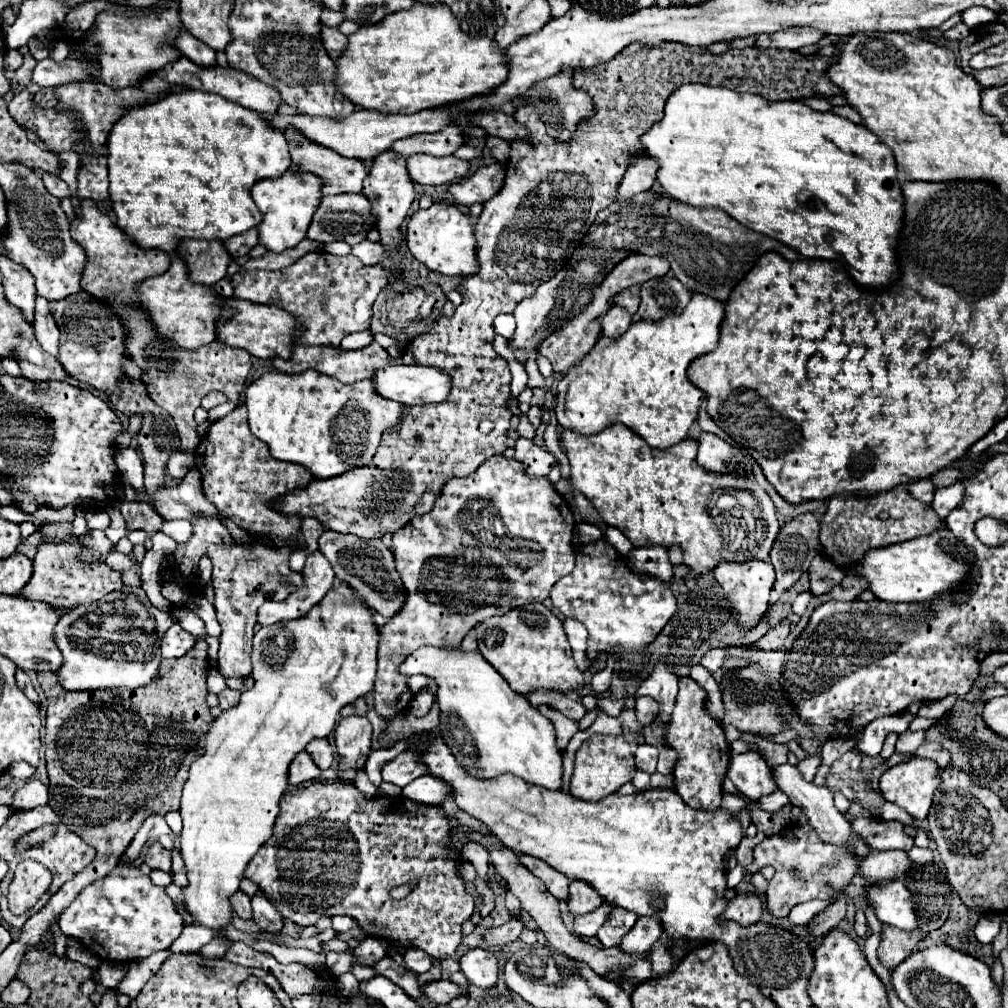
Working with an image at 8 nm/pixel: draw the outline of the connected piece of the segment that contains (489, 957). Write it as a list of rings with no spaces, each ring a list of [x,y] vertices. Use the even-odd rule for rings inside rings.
[[[474,948],[462,956],[460,970],[466,974],[470,984],[488,990],[488,988],[494,988],[498,982],[500,964],[498,964],[498,958],[490,950]]]

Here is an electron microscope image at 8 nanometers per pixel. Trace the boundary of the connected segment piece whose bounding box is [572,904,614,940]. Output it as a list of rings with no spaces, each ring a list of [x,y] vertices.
[[[602,904],[598,910],[594,910],[594,914],[584,914],[582,918],[576,918],[576,920],[572,922],[572,932],[574,932],[578,938],[582,938],[582,940],[596,936],[598,928],[606,922],[608,912],[610,912],[612,908],[614,908],[614,906],[610,906],[610,904]]]

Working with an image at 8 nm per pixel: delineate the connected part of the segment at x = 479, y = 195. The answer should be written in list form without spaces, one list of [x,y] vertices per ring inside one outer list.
[[[496,162],[492,166],[482,166],[470,178],[450,184],[448,192],[458,204],[464,204],[464,206],[470,206],[476,202],[488,202],[492,196],[496,196],[502,190],[504,178],[506,178],[506,168],[504,164]]]

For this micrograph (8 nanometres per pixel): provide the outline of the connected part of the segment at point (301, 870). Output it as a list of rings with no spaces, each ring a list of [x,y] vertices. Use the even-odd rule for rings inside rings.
[[[338,781],[334,784],[320,784],[320,782],[314,782],[314,784],[308,784],[308,786],[302,786],[302,788],[288,788],[282,798],[280,798],[280,814],[274,822],[274,836],[270,838],[270,842],[266,842],[266,846],[262,846],[262,850],[258,850],[258,854],[248,862],[246,870],[244,870],[244,878],[250,878],[252,882],[258,884],[258,888],[268,896],[268,900],[274,904],[274,908],[288,920],[292,920],[294,924],[298,926],[310,926],[310,924],[316,924],[318,918],[322,916],[338,916],[338,914],[344,914],[344,916],[352,916],[358,926],[370,934],[370,936],[376,936],[376,938],[382,938],[390,944],[400,944],[404,948],[418,948],[418,950],[424,950],[428,956],[432,956],[434,960],[444,960],[448,956],[454,954],[456,946],[460,944],[462,940],[462,924],[472,916],[474,912],[474,900],[472,896],[466,892],[464,888],[464,882],[458,878],[458,852],[450,848],[450,842],[448,842],[448,836],[450,836],[450,826],[448,826],[448,818],[444,816],[444,810],[440,806],[422,806],[422,804],[416,804],[416,802],[410,802],[408,798],[390,798],[390,796],[378,796],[378,798],[364,798],[354,786],[338,786]],[[320,800],[326,800],[330,804],[328,812],[320,812],[318,810],[318,802]],[[412,878],[418,878],[418,886],[416,890],[412,890],[404,900],[394,900],[390,896],[390,890],[396,888],[396,886],[402,886],[406,882],[410,882]]]

